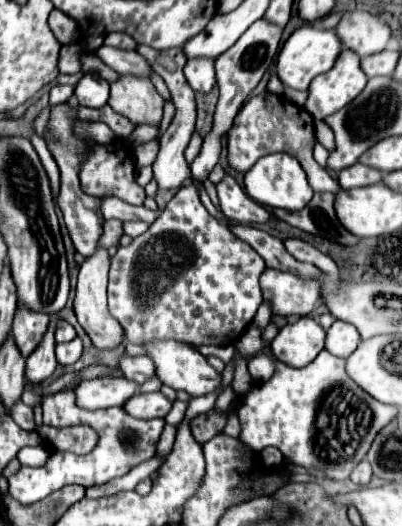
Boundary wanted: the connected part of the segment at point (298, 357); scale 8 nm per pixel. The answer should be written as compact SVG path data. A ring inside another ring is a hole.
M303 316L293 324L287 324L279 330L271 342L273 356L293 368L303 368L325 348L325 330L311 318Z

